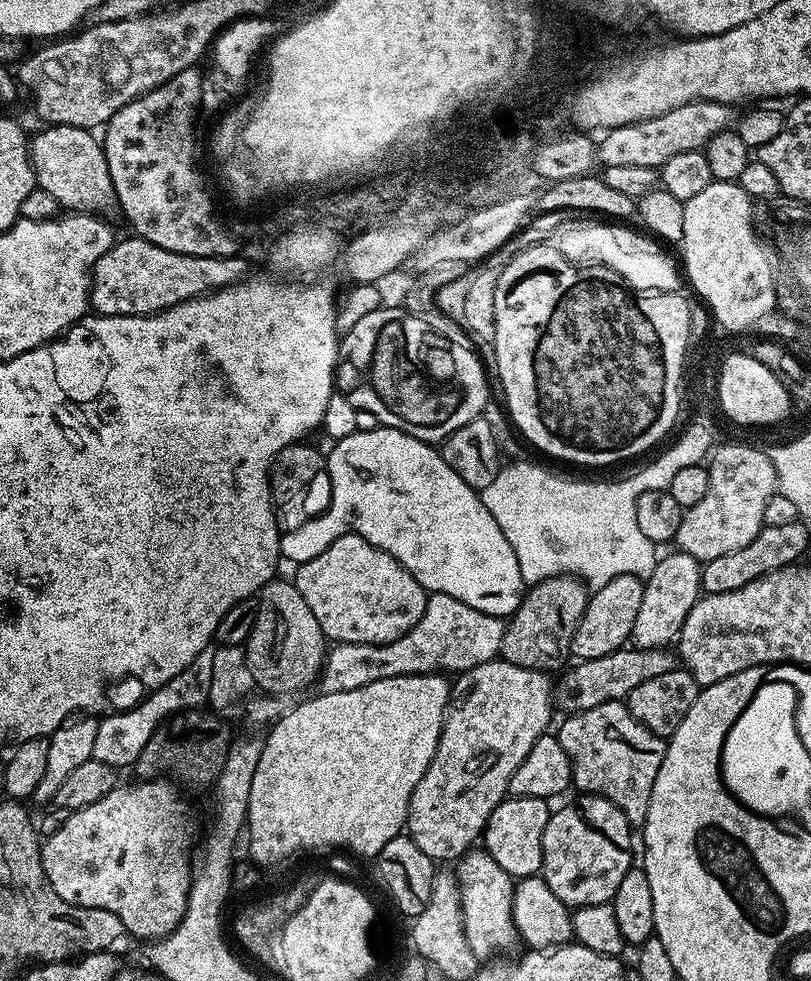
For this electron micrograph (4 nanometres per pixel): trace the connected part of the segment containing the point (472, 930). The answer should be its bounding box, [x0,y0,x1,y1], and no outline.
[454,850,518,962]

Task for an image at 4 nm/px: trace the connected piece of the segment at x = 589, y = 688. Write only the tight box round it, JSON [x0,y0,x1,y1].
[552,646,677,714]

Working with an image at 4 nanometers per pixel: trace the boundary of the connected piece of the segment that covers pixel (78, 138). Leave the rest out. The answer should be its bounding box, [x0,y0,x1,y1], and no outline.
[30,124,116,214]

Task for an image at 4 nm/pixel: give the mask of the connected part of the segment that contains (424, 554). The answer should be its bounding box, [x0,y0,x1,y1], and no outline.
[280,426,526,618]

